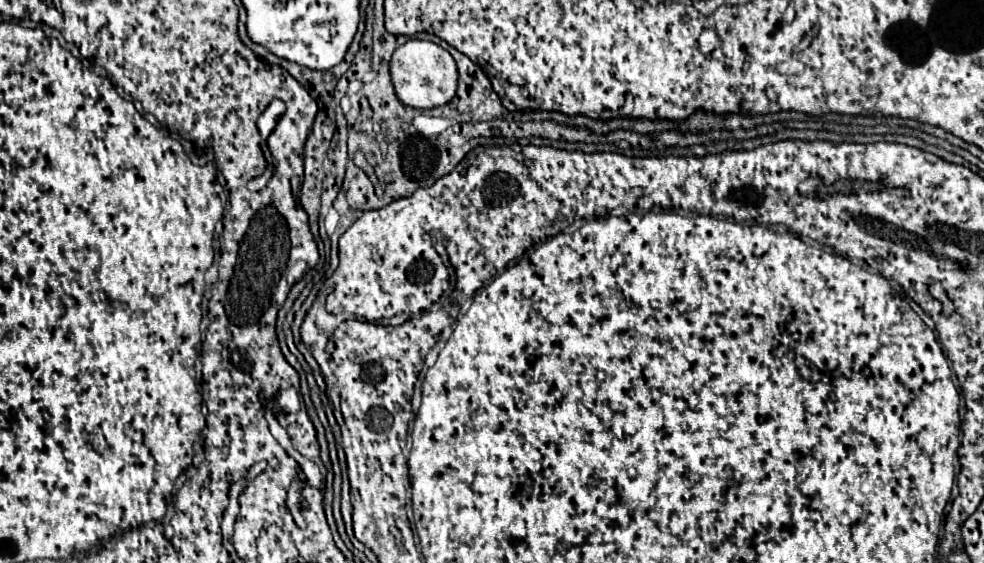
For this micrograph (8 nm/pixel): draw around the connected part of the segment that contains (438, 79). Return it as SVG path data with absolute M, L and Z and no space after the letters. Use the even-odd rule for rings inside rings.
M408 40L398 46L390 60L390 76L396 98L414 110L430 110L448 104L458 88L458 66L456 60L440 44L430 40Z

